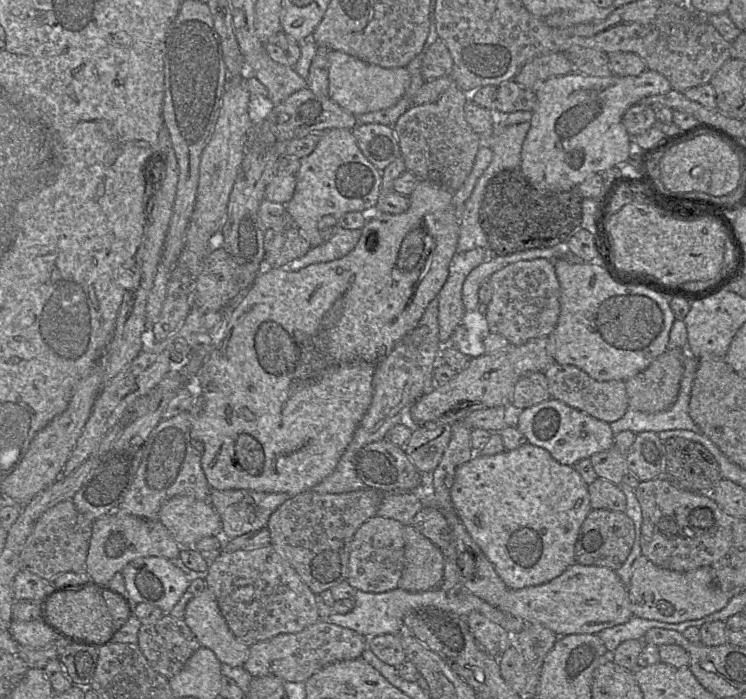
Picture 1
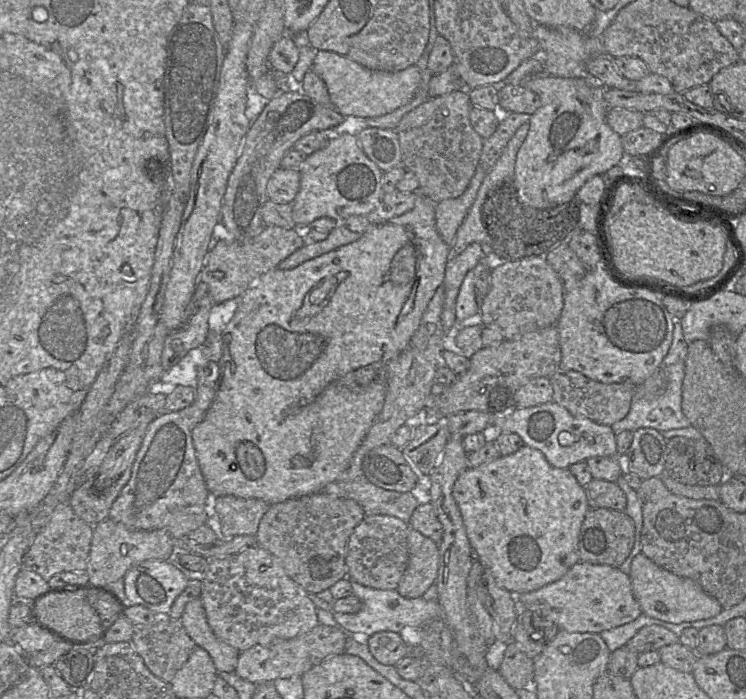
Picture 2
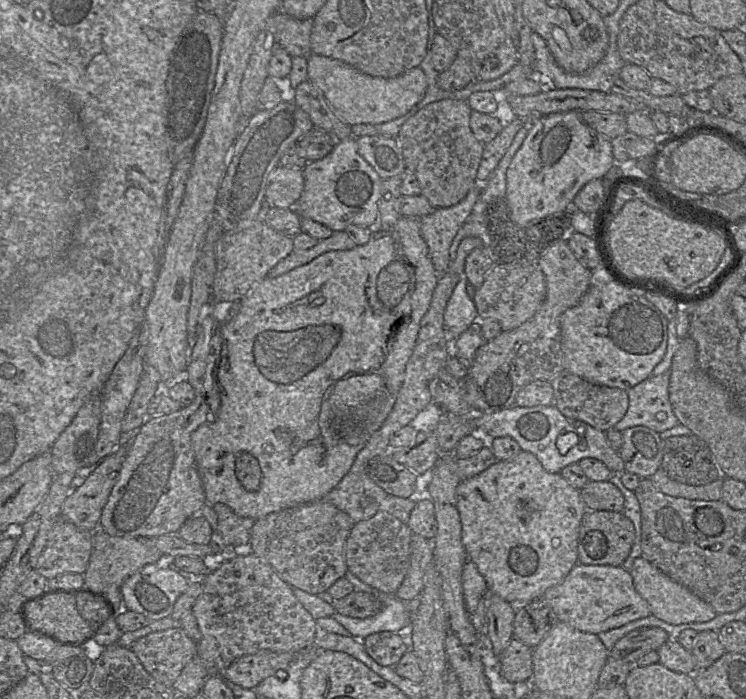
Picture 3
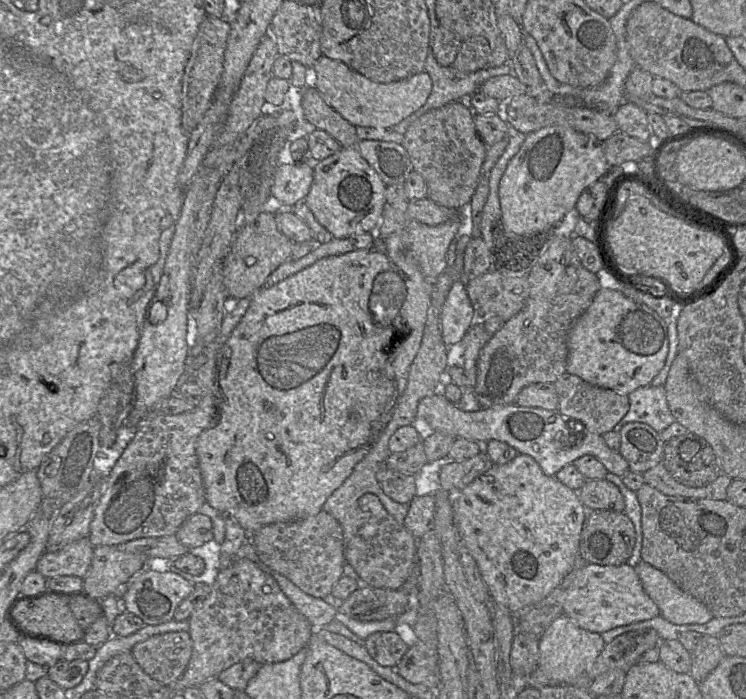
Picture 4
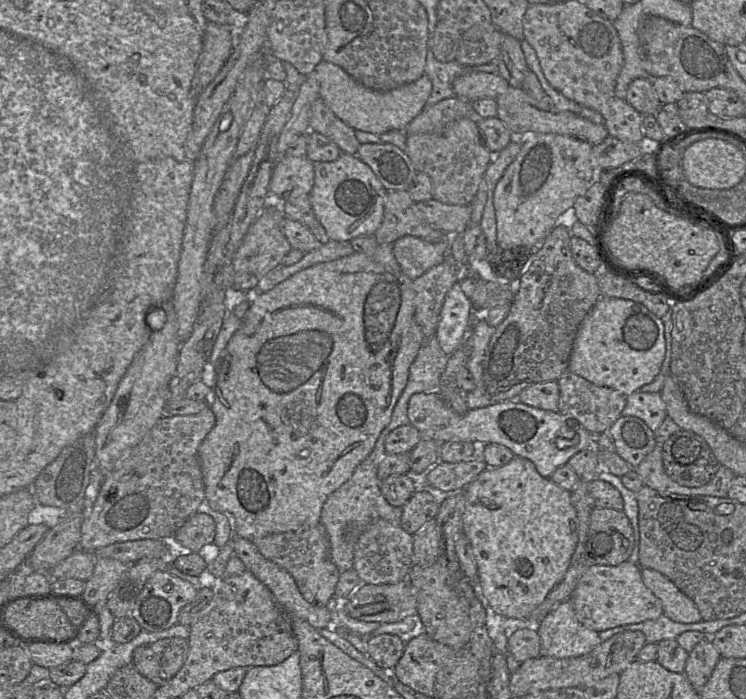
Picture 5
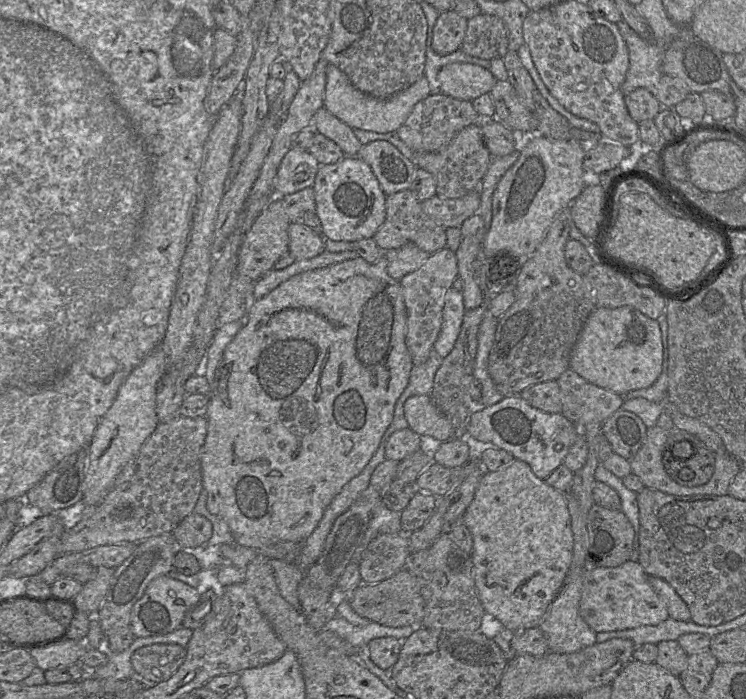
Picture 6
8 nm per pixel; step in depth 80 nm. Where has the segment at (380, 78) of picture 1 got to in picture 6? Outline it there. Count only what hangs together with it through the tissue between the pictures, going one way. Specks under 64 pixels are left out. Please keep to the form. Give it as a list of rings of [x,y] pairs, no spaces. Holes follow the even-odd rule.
[[[330,63],[326,67],[325,81],[324,107],[351,128],[377,133],[396,132],[406,121],[415,104],[431,94],[428,80],[422,77],[392,97],[378,99],[359,91],[344,72]]]

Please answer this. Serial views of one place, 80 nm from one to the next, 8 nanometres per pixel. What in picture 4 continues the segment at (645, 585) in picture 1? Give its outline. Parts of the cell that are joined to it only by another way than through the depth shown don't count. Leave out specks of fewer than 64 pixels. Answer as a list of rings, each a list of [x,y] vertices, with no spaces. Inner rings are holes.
[[[644,561],[634,569],[645,592],[669,622],[676,625],[704,624],[714,617],[701,601],[680,589],[661,570]]]

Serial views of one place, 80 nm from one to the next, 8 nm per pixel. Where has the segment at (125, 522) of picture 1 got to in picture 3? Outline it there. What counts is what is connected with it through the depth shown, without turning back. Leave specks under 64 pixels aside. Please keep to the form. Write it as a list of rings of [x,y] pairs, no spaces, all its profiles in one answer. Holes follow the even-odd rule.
[[[98,528],[93,532],[93,547],[84,575],[84,585],[93,590],[120,588],[123,582],[147,564],[154,564],[163,556],[155,545],[154,537],[124,538],[111,536]]]

